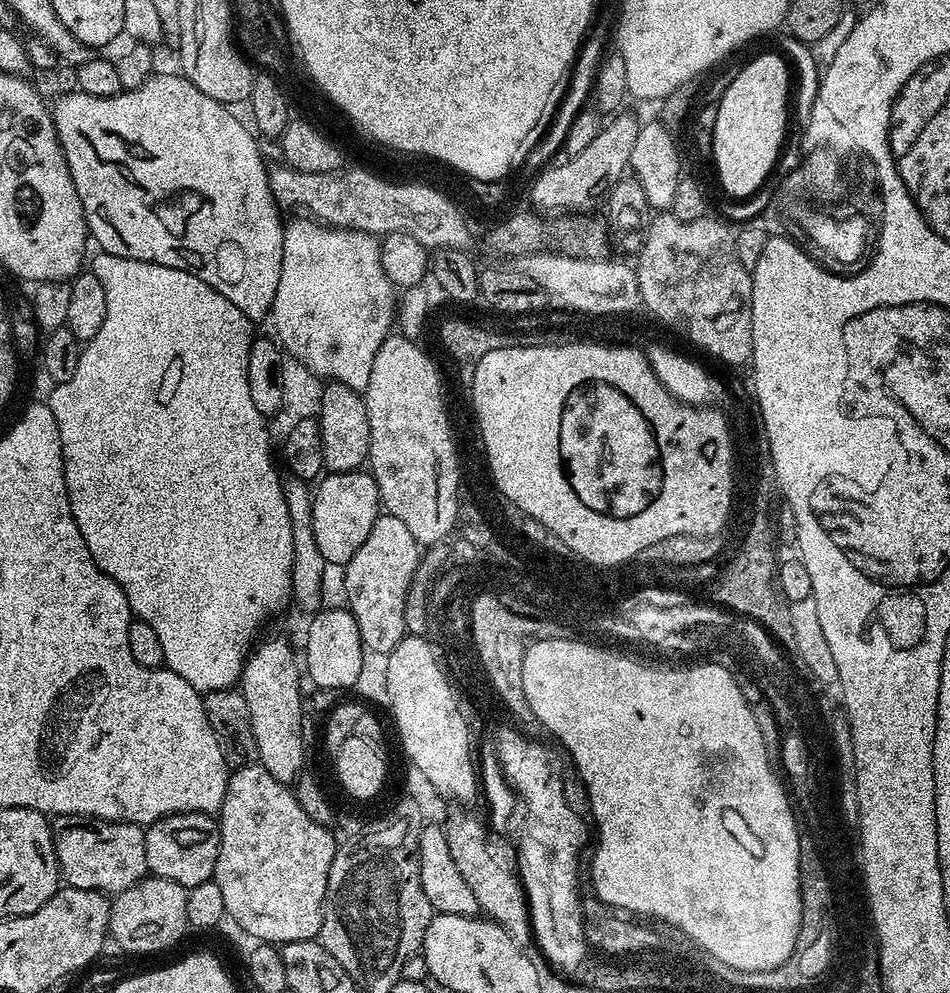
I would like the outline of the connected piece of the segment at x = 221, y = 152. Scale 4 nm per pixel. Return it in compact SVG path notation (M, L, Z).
M164 72L161 76L153 74L146 82L142 82L142 86L126 88L106 98L98 98L94 94L86 94L79 90L55 97L56 105L53 103L50 108L52 121L58 134L58 142L64 151L70 178L74 178L74 190L78 190L78 198L82 202L89 237L98 240L102 252L170 266L174 270L186 270L202 278L206 286L218 290L218 294L230 298L230 302L234 302L234 306L238 306L238 310L242 310L242 314L246 314L249 320L259 322L263 316L265 319L271 313L274 294L278 294L278 278L282 278L282 246L286 227L285 221L280 221L282 209L270 190L269 165L264 164L264 156L256 145L257 137L253 129L247 123L244 125L232 113L235 111L229 105L219 104L214 98L210 98L210 94L202 94L202 90L198 90L198 86L191 84L184 75L173 72Z

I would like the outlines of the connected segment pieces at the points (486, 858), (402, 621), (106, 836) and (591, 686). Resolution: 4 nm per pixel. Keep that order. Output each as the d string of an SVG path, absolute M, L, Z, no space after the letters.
M462 810L452 811L444 829L447 834L450 854L457 863L462 878L469 883L470 890L474 893L480 906L480 912L496 923L502 924L515 944L529 951L534 944L531 933L531 913L528 911L528 897L525 894L524 884L516 871L509 849L488 839L488 834L483 824L472 814Z
M381 514L374 522L366 542L358 546L358 554L343 565L344 596L346 607L358 622L362 642L369 653L377 652L380 658L402 642L408 632L406 626L406 598L414 574L420 565L422 545L410 534L399 518Z
M57 816L51 821L52 845L63 883L69 888L105 894L125 892L149 875L145 829L138 824L96 820L93 816Z
M536 648L526 658L523 689L526 692L526 701L530 704L535 716L535 723L549 728L558 739L562 740L572 760L576 763L576 772L580 775L582 783L588 787L588 804L592 807L592 816L596 819L596 832L600 835L600 841L596 844L596 853L592 856L592 888L598 900L610 907L623 910L628 914L635 914L640 918L653 916L656 920L665 920L677 933L683 933L699 947L704 948L710 954L718 958L730 967L736 967L740 971L769 971L771 968L782 966L796 949L796 940L800 936L802 915L802 901L800 899L800 841L796 838L788 838L788 814L780 812L778 792L770 792L770 776L766 774L764 764L764 752L756 752L756 734L748 734L748 722L744 720L744 712L740 712L740 696L732 696L732 680L724 680L724 675L729 669L722 668L711 662L704 662L702 670L697 672L647 672L637 670L636 665L627 665L620 662L616 656L588 656L588 648Z

